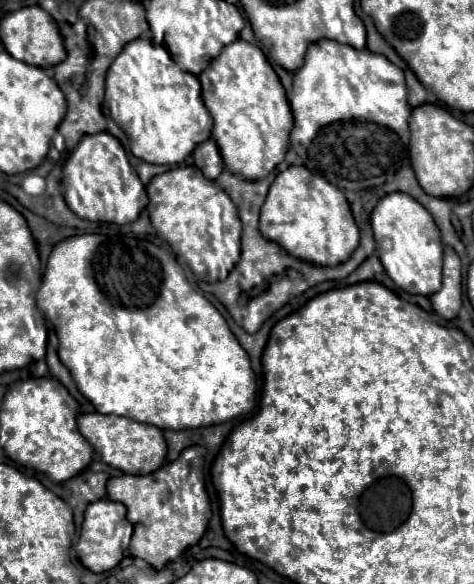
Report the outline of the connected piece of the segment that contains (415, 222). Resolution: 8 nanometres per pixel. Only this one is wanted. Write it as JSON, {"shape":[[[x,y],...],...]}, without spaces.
{"shape":[[[392,192],[380,198],[370,214],[374,240],[378,244],[378,256],[392,278],[392,282],[408,294],[432,296],[440,288],[442,280],[442,234],[432,214],[410,194]]]}

